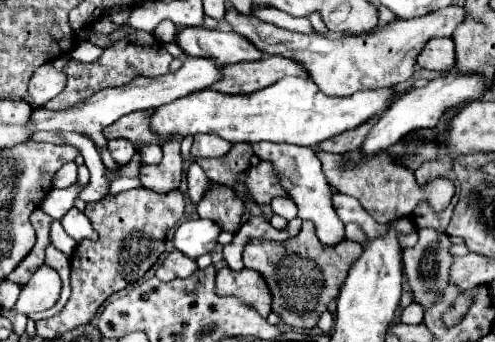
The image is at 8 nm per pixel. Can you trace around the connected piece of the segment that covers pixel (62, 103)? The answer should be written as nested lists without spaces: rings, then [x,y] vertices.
[[[137,32],[135,36],[129,36],[127,40],[119,40],[113,46],[105,48],[101,58],[97,58],[95,62],[85,64],[85,62],[69,60],[69,64],[63,68],[63,72],[67,74],[69,80],[67,80],[63,92],[49,100],[45,104],[45,108],[49,110],[65,110],[69,106],[75,106],[77,102],[93,96],[97,90],[121,86],[125,82],[131,82],[135,76],[163,76],[163,74],[169,74],[171,60],[173,60],[173,56],[153,38],[153,34]]]

